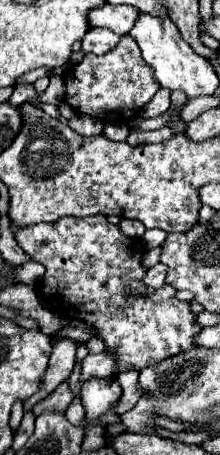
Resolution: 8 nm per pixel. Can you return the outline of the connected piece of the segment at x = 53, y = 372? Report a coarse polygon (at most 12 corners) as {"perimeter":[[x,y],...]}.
{"perimeter":[[71,339],[55,343],[39,391],[23,401],[31,411],[71,375],[75,349]]}

